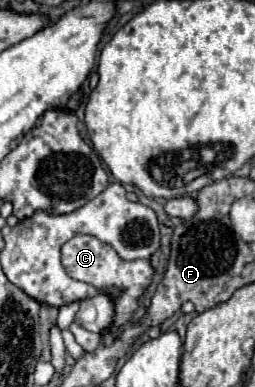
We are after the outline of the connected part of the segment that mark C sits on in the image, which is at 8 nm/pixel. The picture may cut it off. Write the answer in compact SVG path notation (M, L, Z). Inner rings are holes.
M76 235L62 247L62 267L72 279L90 283L100 291L112 289L112 287L118 289L118 293L112 295L114 319L106 333L116 333L116 331L120 331L120 327L124 327L126 323L132 321L134 311L138 309L138 299L146 293L146 289L150 287L152 277L154 277L154 267L150 263L150 259L126 261L108 243L102 243L100 239L96 239L92 235Z

